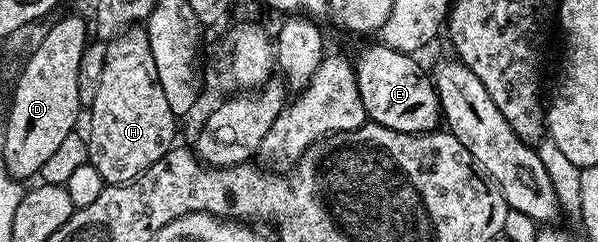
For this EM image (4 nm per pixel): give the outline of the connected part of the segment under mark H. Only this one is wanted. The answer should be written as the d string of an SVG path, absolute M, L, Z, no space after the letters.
M134 27L113 38L105 45L103 79L91 106L91 137L88 141L88 164L94 165L105 185L123 185L151 167L165 152L174 148L178 118L167 105L163 87L157 81L155 58L146 30Z

